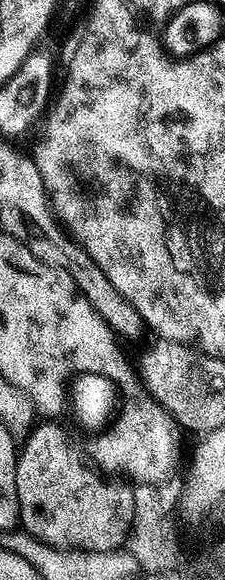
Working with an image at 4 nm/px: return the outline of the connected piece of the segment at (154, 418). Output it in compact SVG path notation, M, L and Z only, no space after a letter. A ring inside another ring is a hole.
M135 380L127 383L125 390L123 386L119 413L108 429L92 439L94 442L89 446L87 458L98 471L106 475L130 478L125 480L133 484L155 485L167 481L178 469L177 434L179 435L177 421L149 394L140 381Z

